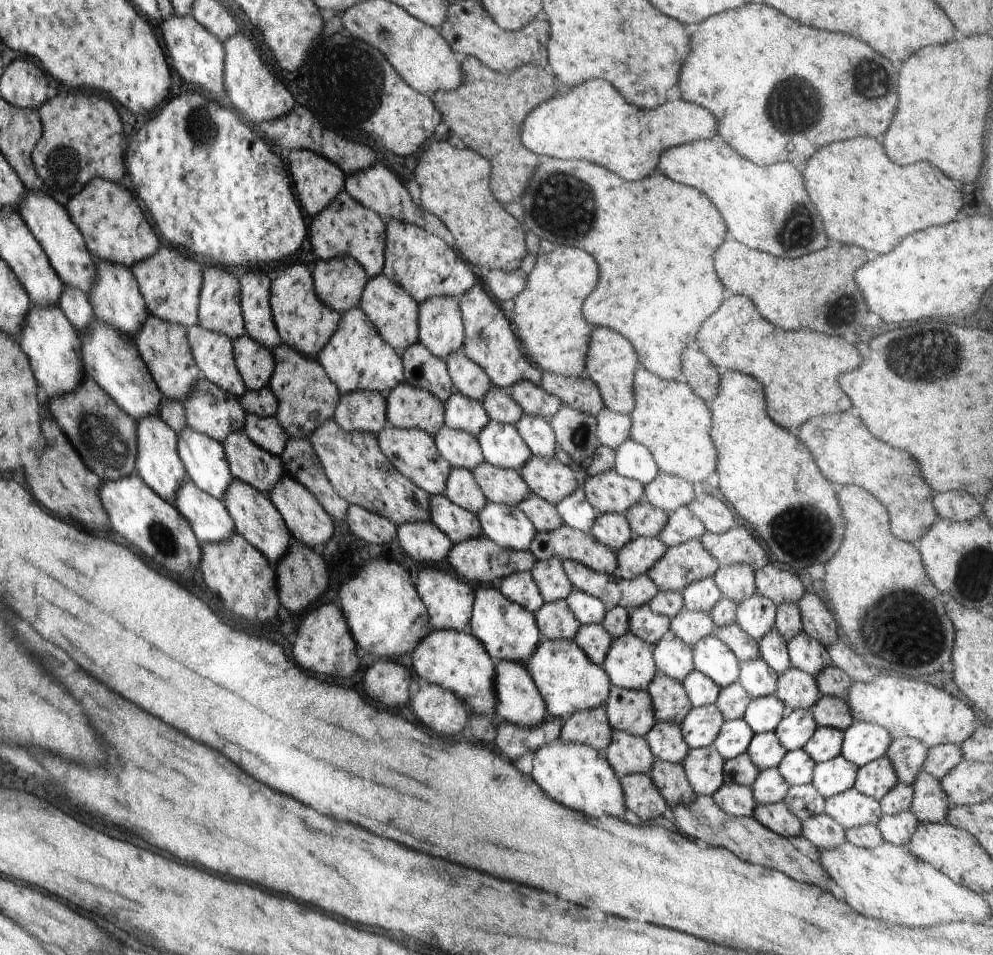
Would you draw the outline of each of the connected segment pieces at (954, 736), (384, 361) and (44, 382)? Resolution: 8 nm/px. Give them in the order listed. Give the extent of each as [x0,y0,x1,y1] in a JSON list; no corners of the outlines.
[[846,672,976,749],[317,306,405,398],[20,305,82,396]]

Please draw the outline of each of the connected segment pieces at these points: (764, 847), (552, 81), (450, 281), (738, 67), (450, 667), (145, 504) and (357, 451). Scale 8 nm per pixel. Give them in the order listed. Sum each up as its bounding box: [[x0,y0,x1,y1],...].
[[670,795,842,900],[434,58,560,204],[382,219,478,304],[678,4,898,166],[412,629,500,726],[100,473,201,574],[310,418,430,526]]

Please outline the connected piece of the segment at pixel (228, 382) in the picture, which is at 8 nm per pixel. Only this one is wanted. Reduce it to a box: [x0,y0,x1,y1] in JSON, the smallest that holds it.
[186,323,247,398]

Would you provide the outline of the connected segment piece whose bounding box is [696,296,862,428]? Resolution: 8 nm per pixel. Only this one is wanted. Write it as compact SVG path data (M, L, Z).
M746 296L728 298L718 312L702 324L696 340L716 366L750 374L762 382L768 416L782 428L798 428L814 416L844 412L852 406L850 398L838 386L838 376L862 364L858 350L838 336L822 336L810 330L784 332L764 322Z

